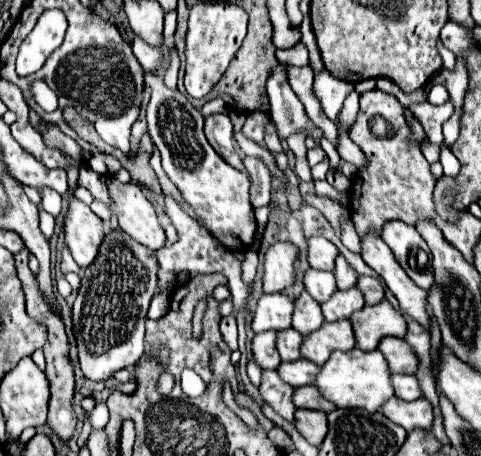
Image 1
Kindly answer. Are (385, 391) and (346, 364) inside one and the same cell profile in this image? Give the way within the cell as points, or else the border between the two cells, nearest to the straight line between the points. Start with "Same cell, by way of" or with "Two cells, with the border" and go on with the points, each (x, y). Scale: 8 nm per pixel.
Same cell, by way of (366, 377)

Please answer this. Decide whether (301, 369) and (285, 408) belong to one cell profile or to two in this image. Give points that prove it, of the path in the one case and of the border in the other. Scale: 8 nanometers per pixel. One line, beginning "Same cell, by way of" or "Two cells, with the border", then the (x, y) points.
Two cells, with the border (276, 370), (277, 374), (279, 375), (279, 378), (281, 378), (283, 382), (293, 385), (294, 389)

